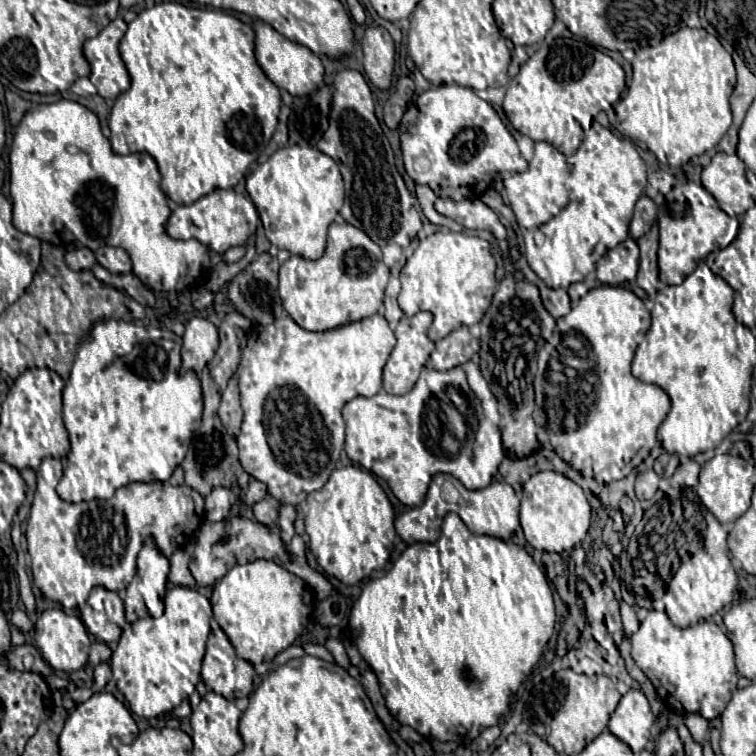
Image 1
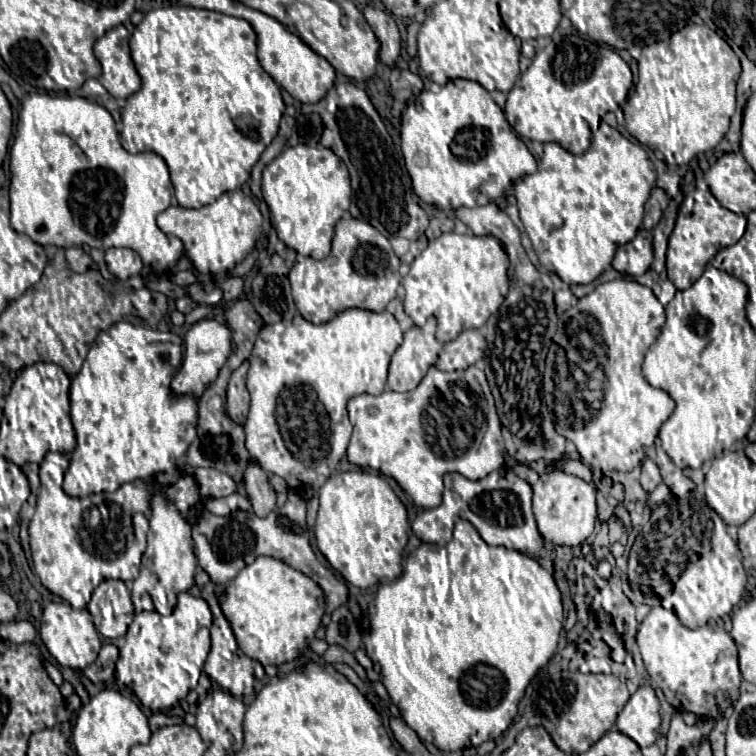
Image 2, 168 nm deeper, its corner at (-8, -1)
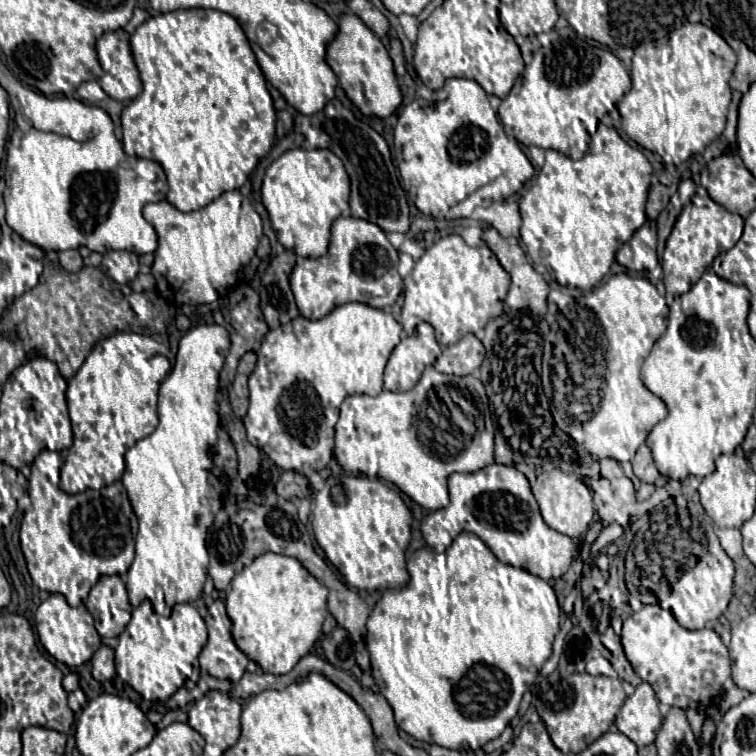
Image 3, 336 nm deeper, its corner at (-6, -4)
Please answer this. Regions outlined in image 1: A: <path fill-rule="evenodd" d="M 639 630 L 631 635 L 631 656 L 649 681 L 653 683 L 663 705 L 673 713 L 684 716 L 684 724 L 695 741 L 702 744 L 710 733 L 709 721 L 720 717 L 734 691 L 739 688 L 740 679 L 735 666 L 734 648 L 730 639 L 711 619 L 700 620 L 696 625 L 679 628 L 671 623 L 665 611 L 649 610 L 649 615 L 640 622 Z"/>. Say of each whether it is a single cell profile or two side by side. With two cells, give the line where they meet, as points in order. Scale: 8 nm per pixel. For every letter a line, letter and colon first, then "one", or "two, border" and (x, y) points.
A: two, border (683, 715), (685, 713), (699, 713), (709, 720)

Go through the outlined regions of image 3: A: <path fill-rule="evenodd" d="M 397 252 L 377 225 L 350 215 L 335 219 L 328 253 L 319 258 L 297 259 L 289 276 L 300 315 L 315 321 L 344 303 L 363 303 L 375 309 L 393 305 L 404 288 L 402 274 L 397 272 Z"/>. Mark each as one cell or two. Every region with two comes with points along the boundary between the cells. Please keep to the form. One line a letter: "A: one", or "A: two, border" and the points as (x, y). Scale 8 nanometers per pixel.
A: one

